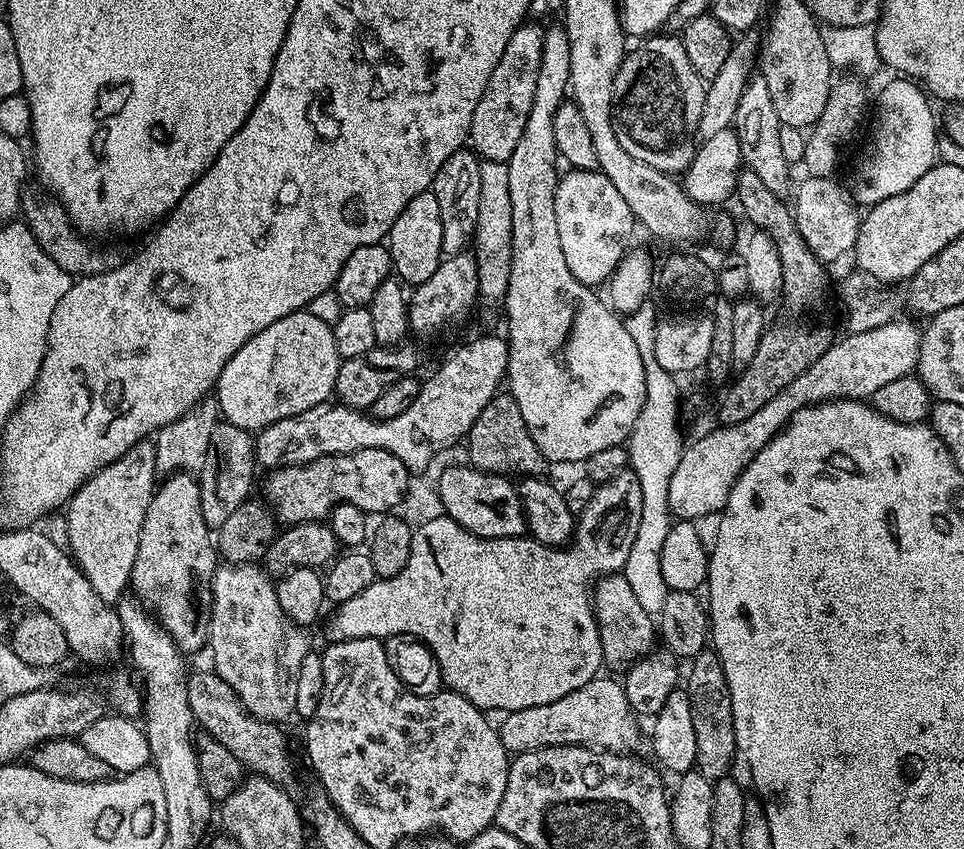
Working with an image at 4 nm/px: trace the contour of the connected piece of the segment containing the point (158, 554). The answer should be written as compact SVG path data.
M174 472L167 477L168 480L157 487L156 493L150 498L150 506L146 506L146 518L142 522L142 538L138 538L138 558L134 558L134 570L132 571L132 579L130 581L131 591L136 591L135 595L146 605L149 612L156 617L156 620L170 634L170 638L180 648L181 653L196 652L202 649L208 643L208 626L207 623L200 620L200 600L196 597L196 579L207 581L216 572L218 567L218 551L217 545L214 543L214 536L210 529L206 526L206 522L202 518L202 510L200 509L200 490L201 481L196 481L197 477L190 472Z

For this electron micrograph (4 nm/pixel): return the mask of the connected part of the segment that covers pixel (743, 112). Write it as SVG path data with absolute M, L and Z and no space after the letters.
M759 74L753 75L746 90L742 90L742 98L738 100L736 107L734 131L740 140L740 158L746 167L754 170L754 174L758 174L758 178L762 178L762 182L766 182L770 190L787 193L790 165L786 154L782 154L782 125L778 118L778 110L774 110L770 90L764 77Z

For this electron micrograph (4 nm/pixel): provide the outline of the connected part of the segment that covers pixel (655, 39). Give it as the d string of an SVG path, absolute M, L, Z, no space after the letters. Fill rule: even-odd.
M653 34L647 37L643 42L637 43L640 45L633 52L631 49L625 55L612 87L612 121L614 134L618 134L618 142L622 142L622 147L628 154L642 158L642 162L663 172L683 174L696 156L696 139L700 131L706 81L698 74L698 70L694 70L694 66L690 66L683 39L676 34L664 35Z

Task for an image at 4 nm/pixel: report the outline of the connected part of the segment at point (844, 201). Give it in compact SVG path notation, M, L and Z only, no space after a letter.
M805 175L803 179L796 188L796 204L794 203L798 230L808 249L818 259L825 262L840 260L847 252L849 255L855 249L862 219L861 209L851 191L844 184L844 188L840 184L835 184L835 179L810 175Z

